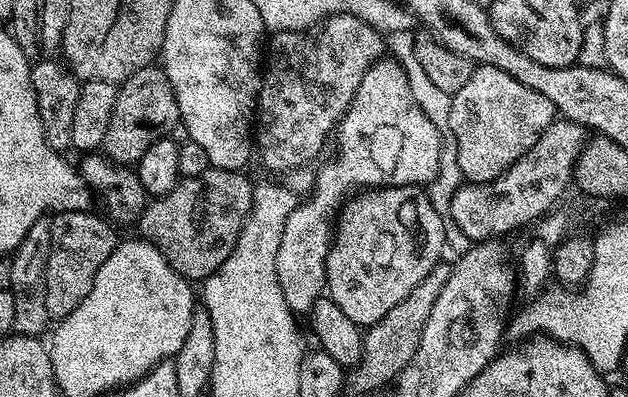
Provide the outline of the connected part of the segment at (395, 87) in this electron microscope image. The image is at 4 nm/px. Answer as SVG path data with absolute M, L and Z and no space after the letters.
M376 62L367 72L367 76L363 76L352 104L336 127L336 138L337 158L331 159L322 168L321 175L313 186L313 198L307 199L306 202L305 199L298 201L291 216L287 216L287 224L283 227L283 240L279 240L279 256L275 260L279 288L283 288L283 300L287 300L287 304L297 316L308 315L325 290L325 261L333 244L334 219L346 199L354 192L378 186L424 187L436 178L441 163L442 129L426 116L421 102L413 99L413 86L409 83L404 68L397 62Z

